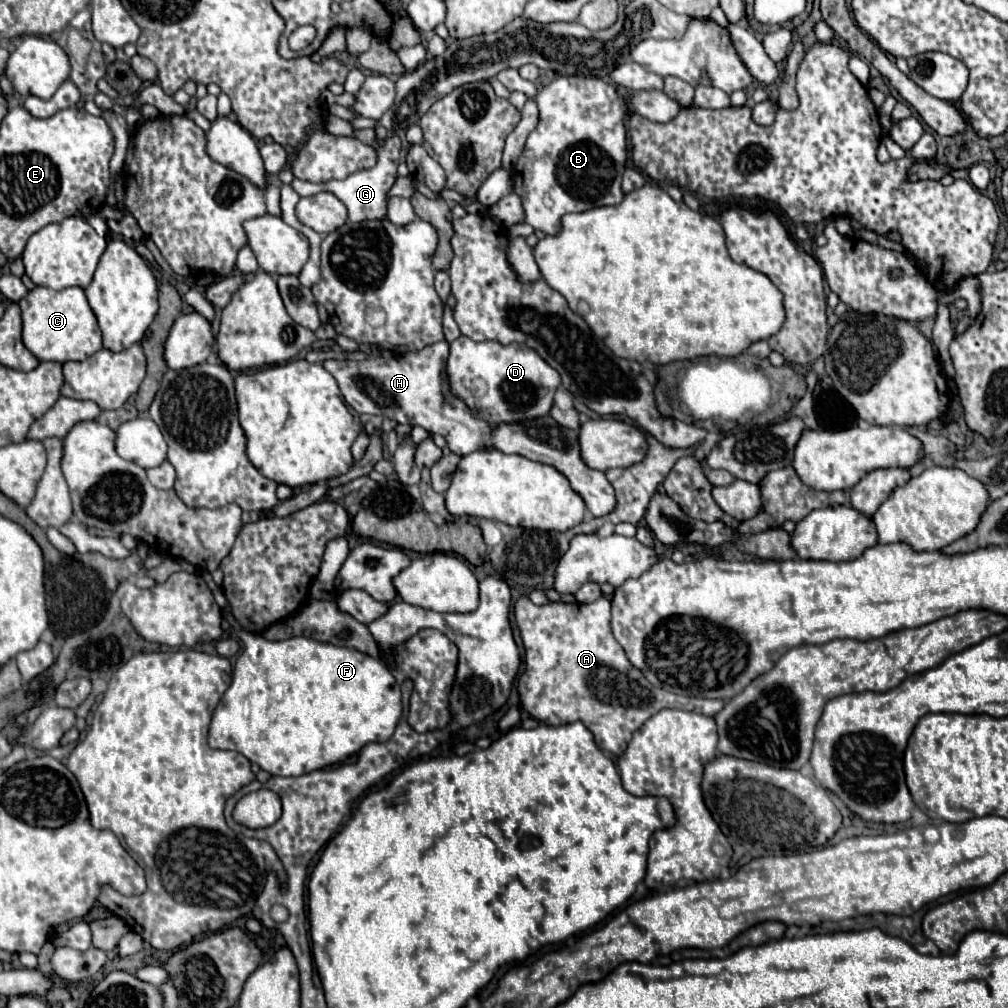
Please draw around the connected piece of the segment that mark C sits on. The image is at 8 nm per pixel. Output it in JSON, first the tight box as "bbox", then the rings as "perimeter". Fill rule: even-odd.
{"bbox":[21,286,103,362],"perimeter":[[[35,286],[21,302],[23,314],[23,344],[39,358],[51,362],[69,362],[69,360],[87,360],[103,348],[101,330],[97,318],[87,304],[83,288],[65,288],[51,290],[45,286]]]}

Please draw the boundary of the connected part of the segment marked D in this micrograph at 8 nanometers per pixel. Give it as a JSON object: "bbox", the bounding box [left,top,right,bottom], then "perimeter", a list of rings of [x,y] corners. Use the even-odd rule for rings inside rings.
{"bbox":[447,336,561,426],"perimeter":[[[459,336],[451,342],[451,354],[447,358],[449,390],[455,398],[463,400],[489,426],[519,424],[525,420],[547,416],[553,406],[555,390],[561,386],[561,376],[551,368],[533,348],[511,342],[507,346],[485,340],[475,342],[467,336]]]}

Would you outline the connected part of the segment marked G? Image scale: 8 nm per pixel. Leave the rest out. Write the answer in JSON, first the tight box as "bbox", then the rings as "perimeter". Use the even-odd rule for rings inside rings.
{"bbox":[291,138,399,222],"perimeter":[[[385,138],[383,146],[377,146],[377,164],[369,170],[359,170],[355,174],[351,174],[349,178],[341,180],[329,180],[316,184],[305,180],[293,180],[291,186],[299,196],[313,196],[319,192],[333,192],[349,210],[349,220],[351,222],[363,222],[363,220],[379,220],[387,216],[387,194],[391,190],[391,186],[397,180],[397,164],[399,164],[399,144],[393,138]]]}

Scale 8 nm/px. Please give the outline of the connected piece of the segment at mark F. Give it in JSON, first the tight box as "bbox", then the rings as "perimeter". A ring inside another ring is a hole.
{"bbox":[204,573,401,776],"perimeter":[[[205,573],[204,579],[225,619],[245,646],[243,654],[237,658],[233,682],[213,712],[209,726],[211,748],[237,750],[275,776],[301,776],[343,762],[369,742],[387,742],[393,736],[401,718],[401,688],[383,660],[371,658],[359,650],[323,644],[305,636],[273,642],[259,634],[243,634],[243,630],[235,626],[235,618],[222,589],[214,583],[210,573]]]}

